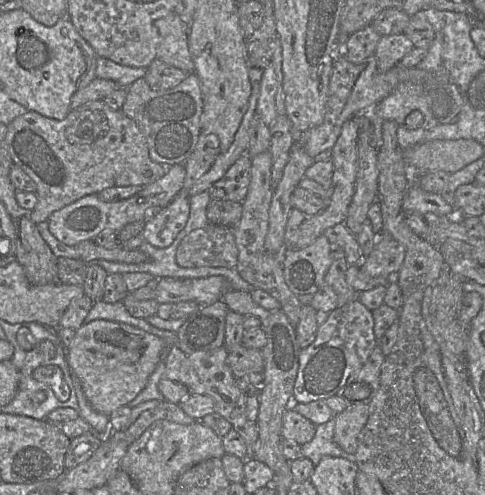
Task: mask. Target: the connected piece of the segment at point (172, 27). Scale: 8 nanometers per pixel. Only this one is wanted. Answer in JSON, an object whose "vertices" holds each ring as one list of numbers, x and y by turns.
{"vertices":[[175,12,156,20,154,25,161,36,157,58,189,74,194,73,195,64,189,50,189,25]]}

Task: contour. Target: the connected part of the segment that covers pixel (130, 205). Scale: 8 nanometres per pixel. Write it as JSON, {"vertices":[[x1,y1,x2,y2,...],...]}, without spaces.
{"vertices":[[184,164,167,166,166,174,125,200,105,202,97,194,87,195,78,201,53,212,47,222,49,231,62,243,75,247,82,241,94,240,102,231,120,231,127,224,152,217,168,206,181,192,186,177]]}

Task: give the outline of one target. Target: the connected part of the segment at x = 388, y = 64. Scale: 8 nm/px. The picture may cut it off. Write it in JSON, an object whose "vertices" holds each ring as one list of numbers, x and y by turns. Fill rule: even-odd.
{"vertices":[[404,32,382,36,375,50,378,70,380,72,390,70,413,48,412,40]]}

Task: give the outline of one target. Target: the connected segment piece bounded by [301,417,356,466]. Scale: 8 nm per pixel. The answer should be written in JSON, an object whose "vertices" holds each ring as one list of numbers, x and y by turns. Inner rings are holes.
{"vertices":[[333,417,328,422,317,425,314,438,301,445,303,457,311,460,314,466,318,465,325,456,343,457,356,462,355,454,345,452,333,441,334,430,335,419]]}

